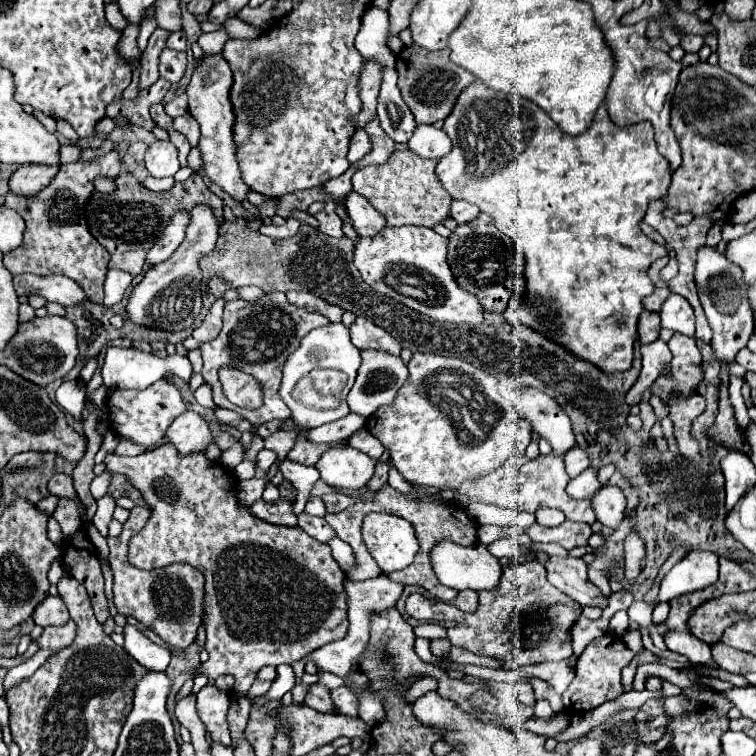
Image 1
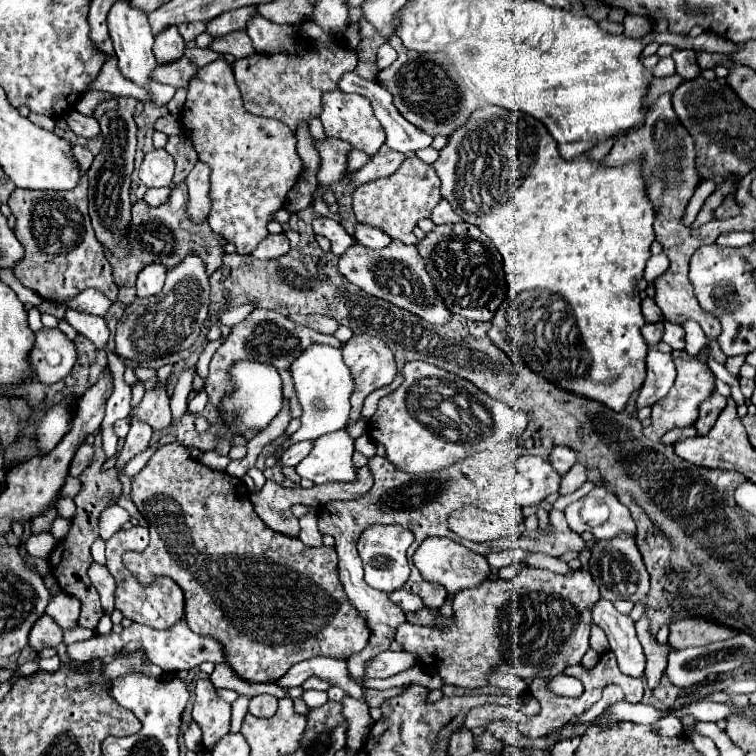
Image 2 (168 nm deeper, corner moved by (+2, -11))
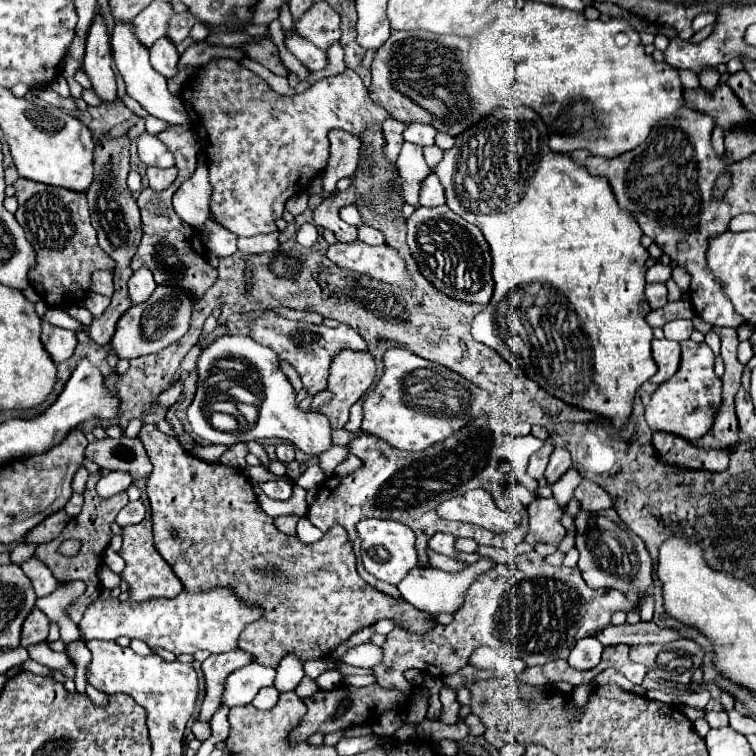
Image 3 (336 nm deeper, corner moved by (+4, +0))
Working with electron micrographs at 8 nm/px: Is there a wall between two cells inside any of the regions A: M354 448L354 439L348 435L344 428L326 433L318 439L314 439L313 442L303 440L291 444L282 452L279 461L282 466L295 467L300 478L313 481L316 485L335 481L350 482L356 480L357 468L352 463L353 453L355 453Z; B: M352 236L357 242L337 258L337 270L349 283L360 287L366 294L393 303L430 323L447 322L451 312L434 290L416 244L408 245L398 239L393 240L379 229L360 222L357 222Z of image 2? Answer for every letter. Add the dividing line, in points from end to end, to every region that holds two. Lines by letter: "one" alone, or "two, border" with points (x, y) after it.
A: two, border (313, 442), (310, 450), (297, 464), (296, 468)
B: two, border (392, 240), (380, 249), (371, 249), (356, 242)

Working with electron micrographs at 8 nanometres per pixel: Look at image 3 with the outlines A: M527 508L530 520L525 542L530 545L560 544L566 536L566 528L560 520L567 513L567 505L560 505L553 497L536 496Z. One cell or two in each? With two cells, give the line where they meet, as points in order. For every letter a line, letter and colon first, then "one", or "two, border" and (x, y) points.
A: one

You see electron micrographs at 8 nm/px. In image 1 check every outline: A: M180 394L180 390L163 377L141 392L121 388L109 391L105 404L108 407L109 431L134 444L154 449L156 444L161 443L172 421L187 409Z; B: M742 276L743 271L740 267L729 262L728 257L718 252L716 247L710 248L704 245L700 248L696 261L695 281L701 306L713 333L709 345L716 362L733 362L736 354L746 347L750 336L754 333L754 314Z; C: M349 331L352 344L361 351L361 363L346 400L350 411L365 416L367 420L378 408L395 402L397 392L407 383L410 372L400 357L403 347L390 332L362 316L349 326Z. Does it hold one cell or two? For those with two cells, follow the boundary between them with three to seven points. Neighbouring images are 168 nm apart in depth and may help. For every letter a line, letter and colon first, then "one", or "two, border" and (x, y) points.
A: one
B: one
C: two, border (361, 351), (364, 348), (372, 348), (390, 351), (399, 355)

